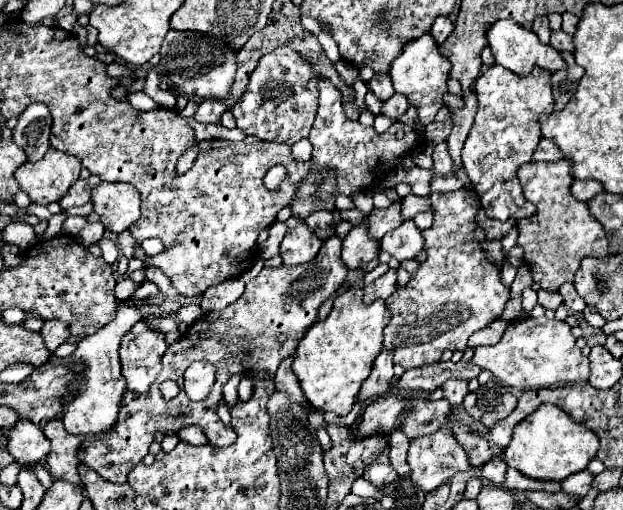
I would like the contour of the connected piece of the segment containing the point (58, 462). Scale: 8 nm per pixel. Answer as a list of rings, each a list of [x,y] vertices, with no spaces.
[[[52,418],[46,422],[46,426],[42,428],[42,432],[48,436],[48,440],[52,442],[52,450],[46,458],[46,466],[50,470],[50,474],[54,478],[62,478],[62,480],[68,480],[68,482],[76,482],[80,486],[84,486],[80,482],[80,476],[78,476],[78,456],[76,456],[76,450],[80,448],[82,444],[82,436],[78,434],[70,434],[66,432],[64,424],[60,418]]]

